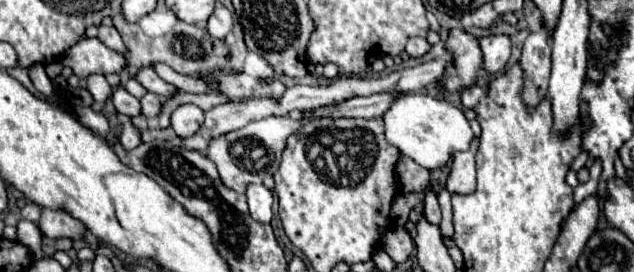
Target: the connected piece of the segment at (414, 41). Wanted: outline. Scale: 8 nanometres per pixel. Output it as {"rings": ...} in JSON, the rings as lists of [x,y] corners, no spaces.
{"rings":[[[412,37],[412,39],[408,39],[408,43],[406,43],[406,53],[408,53],[410,57],[422,57],[422,55],[426,55],[428,51],[430,51],[430,45],[428,45],[426,39]]]}

